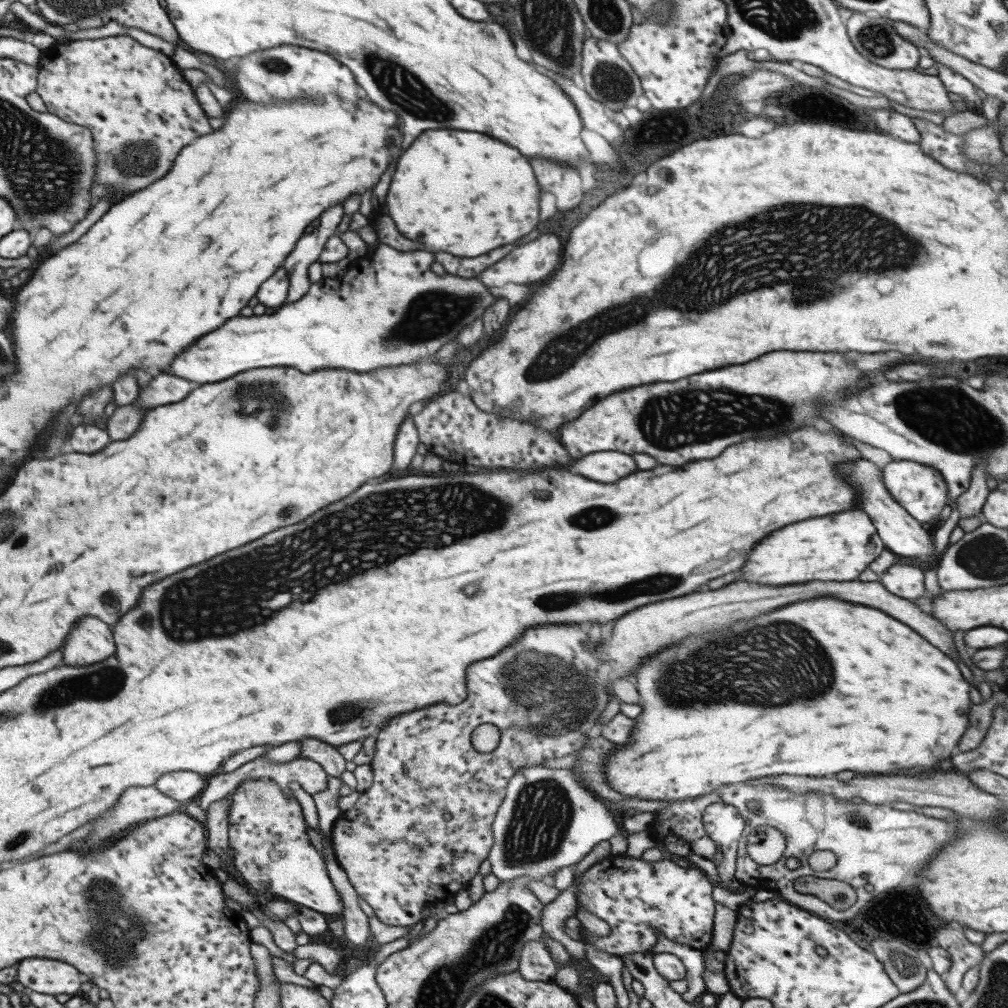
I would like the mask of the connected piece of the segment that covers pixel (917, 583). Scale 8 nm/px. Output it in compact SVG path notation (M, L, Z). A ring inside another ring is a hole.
M893 563L879 575L878 581L885 590L905 600L919 598L924 591L923 570L912 563Z

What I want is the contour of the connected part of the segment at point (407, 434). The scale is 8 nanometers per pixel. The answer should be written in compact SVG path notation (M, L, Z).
M408 414L395 432L393 442L393 470L405 470L409 466L411 458L415 456L419 444L416 426L412 421L412 417Z

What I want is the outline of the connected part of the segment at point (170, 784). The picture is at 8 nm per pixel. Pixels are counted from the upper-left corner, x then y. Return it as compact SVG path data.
M175 770L162 774L153 785L163 796L180 803L201 793L206 786L206 777L190 770Z

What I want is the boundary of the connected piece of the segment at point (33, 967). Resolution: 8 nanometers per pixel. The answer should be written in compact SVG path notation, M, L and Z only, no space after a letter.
M37 958L37 960L23 960L21 970L18 972L18 984L24 986L26 991L40 992L41 994L70 994L76 995L81 990L81 982L84 979L83 973L68 962L61 960L47 960L47 958Z

